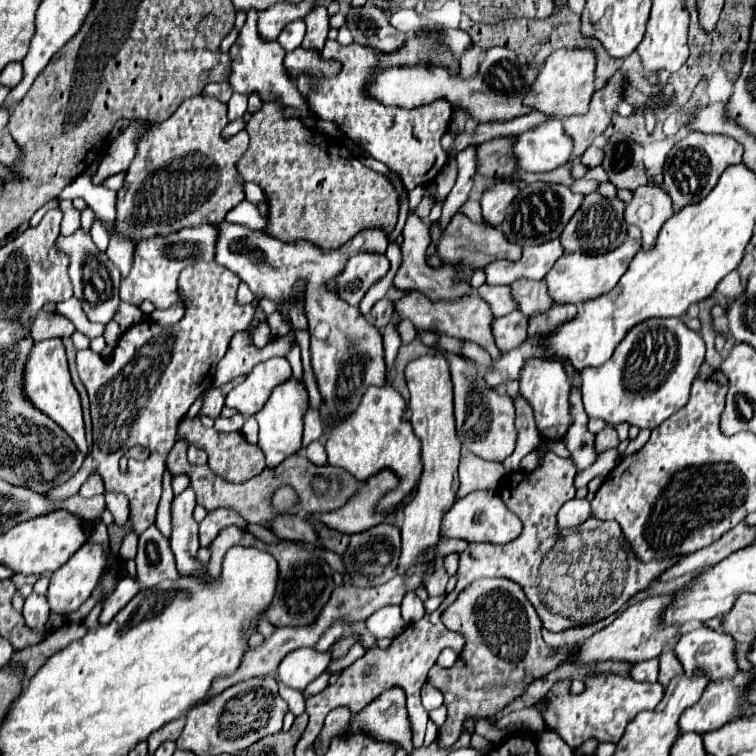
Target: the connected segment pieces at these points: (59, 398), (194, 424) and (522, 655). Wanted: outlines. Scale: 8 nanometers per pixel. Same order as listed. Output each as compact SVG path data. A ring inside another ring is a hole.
M48 339L40 341L34 345L30 359L26 363L26 377L24 377L24 391L30 397L30 401L44 411L48 417L52 417L78 445L78 449L86 456L89 447L84 435L84 419L82 419L82 403L80 395L70 379L68 371L68 361L66 361L66 351L62 339Z
M186 419L184 423L180 423L178 435L182 435L184 439L188 439L190 445L202 447L208 453L208 467L216 473L222 475L222 479L230 481L230 483L240 483L246 479L252 479L254 475L258 475L266 465L264 465L264 455L262 451L258 451L256 445L250 445L244 435L240 431L234 433L220 433L216 429L206 429L202 427L200 419Z
M478 579L476 583L466 587L458 595L458 599L442 613L442 623L448 629L464 635L466 643L464 643L464 649L460 651L456 663L450 669L434 665L428 675L428 683L438 687L444 693L444 705L448 709L446 723L438 731L440 747L450 747L458 739L464 717L472 715L474 719L484 719L488 715L494 715L504 705L508 705L532 679L546 675L548 671L556 669L570 657L568 647L562 647L562 649L546 647L546 643L542 641L542 635L540 635L542 621L540 621L538 613L534 611L532 603L526 599L522 587L518 583L514 583L512 579Z

